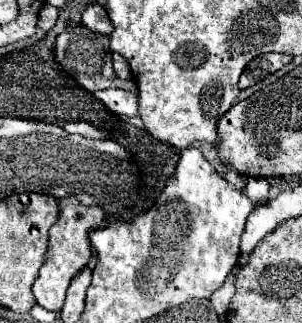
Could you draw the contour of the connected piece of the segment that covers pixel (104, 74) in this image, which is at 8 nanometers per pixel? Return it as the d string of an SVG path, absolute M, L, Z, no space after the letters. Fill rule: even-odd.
M77 28L73 32L63 32L57 36L55 56L57 56L59 64L89 92L97 92L97 90L105 90L105 88L123 88L123 90L137 92L137 86L133 80L125 82L115 76L113 66L111 66L111 56L107 56L107 54L109 54L109 38L95 36L93 32L87 32L87 28Z

